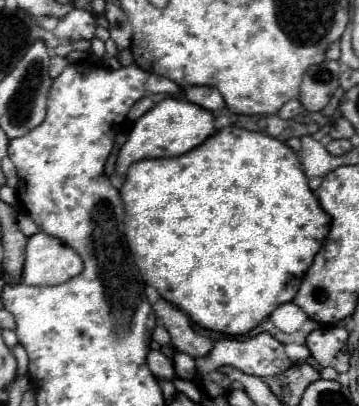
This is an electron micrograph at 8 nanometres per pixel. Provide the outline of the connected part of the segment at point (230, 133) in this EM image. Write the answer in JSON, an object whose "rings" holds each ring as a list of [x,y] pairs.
{"rings":[[[237,126],[221,128],[215,134],[211,134],[203,144],[197,148],[175,156],[175,158],[155,158],[155,160],[139,160],[127,170],[127,180],[121,186],[121,200],[125,204],[125,238],[129,244],[129,250],[133,254],[133,260],[141,272],[141,278],[157,288],[161,298],[165,298],[169,304],[177,306],[185,314],[191,316],[191,320],[207,330],[223,332],[229,336],[241,336],[253,330],[261,320],[265,320],[277,306],[291,302],[297,294],[301,280],[311,266],[317,250],[321,248],[323,240],[329,232],[331,216],[319,206],[317,196],[307,186],[307,176],[301,170],[301,164],[297,160],[297,154],[283,144],[281,140],[267,136],[263,132],[253,132]]]}

